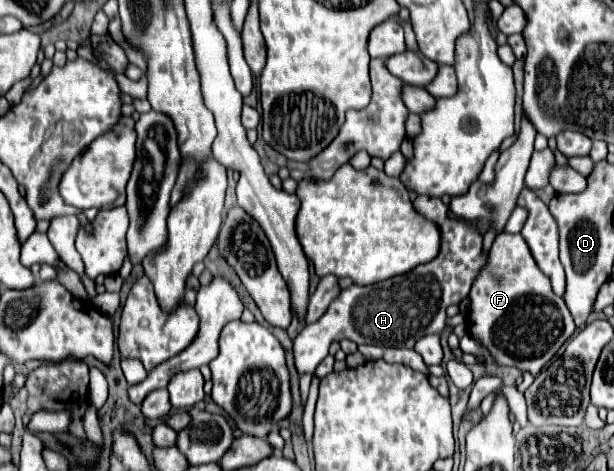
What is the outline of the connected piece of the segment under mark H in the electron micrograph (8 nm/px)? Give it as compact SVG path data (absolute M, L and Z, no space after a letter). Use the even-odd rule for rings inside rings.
M418 196L414 206L428 220L434 220L442 232L440 254L414 270L394 276L390 280L342 290L324 316L314 324L306 324L304 330L294 340L294 364L298 374L314 374L322 358L328 356L328 346L334 340L350 338L356 344L376 344L384 350L388 348L414 348L414 344L428 334L442 334L446 330L446 308L450 304L460 304L472 286L478 270L486 264L482 254L482 236L468 226L464 220L450 220L446 216L446 204L440 198Z

